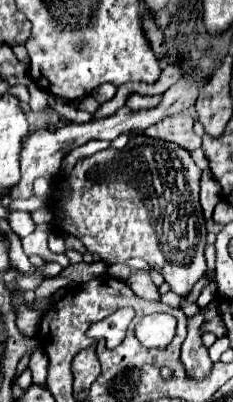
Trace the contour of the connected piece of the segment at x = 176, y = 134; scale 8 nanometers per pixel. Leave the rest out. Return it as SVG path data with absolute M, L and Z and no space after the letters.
M177 114L177 116L169 116L165 120L161 120L161 124L155 124L151 128L145 130L145 134L153 136L153 138L161 138L165 142L173 142L179 144L185 150L195 150L201 146L201 138L197 138L193 134L193 116L189 114Z

